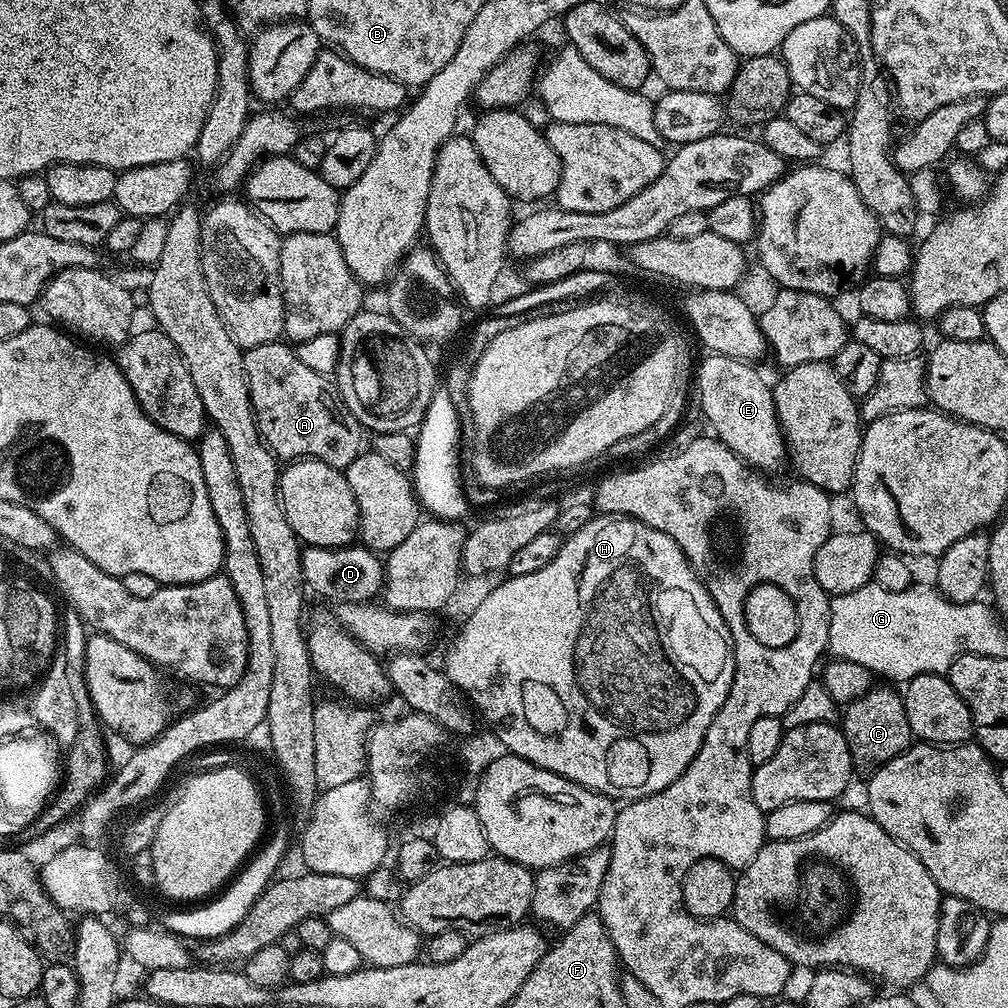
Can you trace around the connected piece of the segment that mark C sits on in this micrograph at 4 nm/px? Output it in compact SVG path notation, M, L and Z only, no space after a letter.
M874 686L870 691L847 705L842 712L844 724L842 731L846 742L850 746L850 758L852 767L857 773L871 774L877 768L881 768L890 758L902 754L913 743L914 737L910 730L910 722L906 722L906 710L899 691L895 687Z

